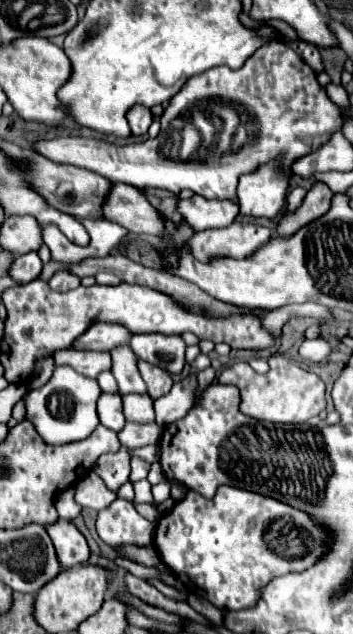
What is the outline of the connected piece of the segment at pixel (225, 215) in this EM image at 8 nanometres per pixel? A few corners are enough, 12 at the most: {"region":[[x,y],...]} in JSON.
{"region":[[195,194],[179,200],[179,214],[195,228],[223,228],[235,222],[233,200]]}

